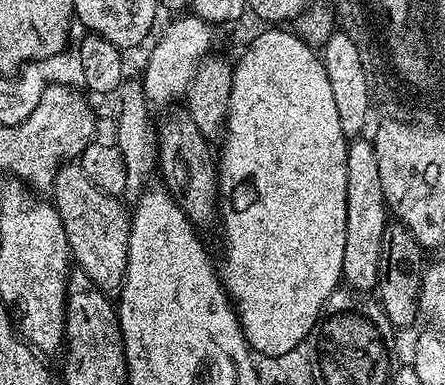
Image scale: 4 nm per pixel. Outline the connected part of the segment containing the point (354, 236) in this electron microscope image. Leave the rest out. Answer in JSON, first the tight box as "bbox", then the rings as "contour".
{"bbox":[342,139,390,294],"contour":[[[353,139],[346,154],[346,251],[342,253],[342,280],[349,289],[368,294],[376,287],[378,253],[390,213],[382,194],[378,154],[372,140],[364,139]]]}

